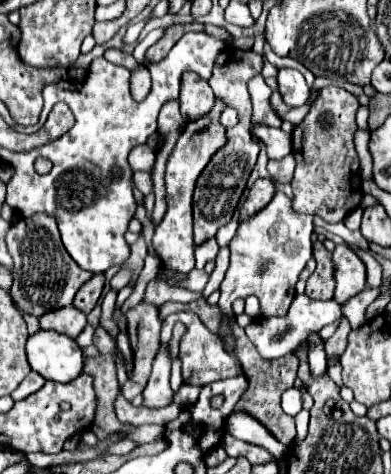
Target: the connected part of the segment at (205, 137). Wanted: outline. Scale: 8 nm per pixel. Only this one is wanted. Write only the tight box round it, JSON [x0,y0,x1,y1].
[152,100,226,274]

